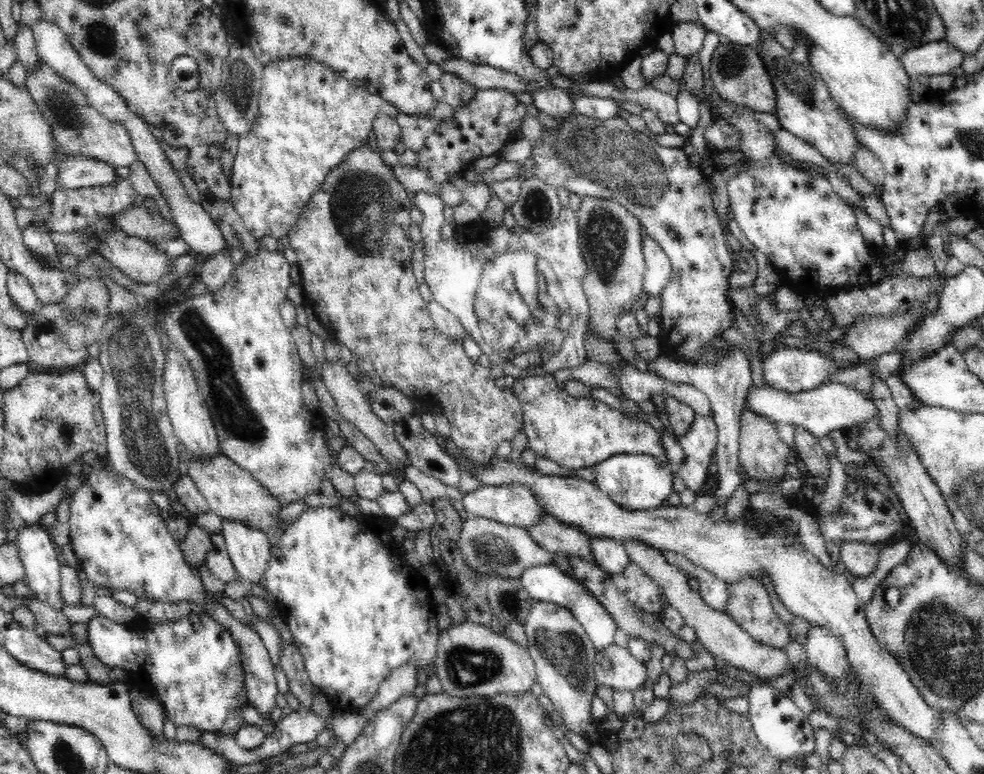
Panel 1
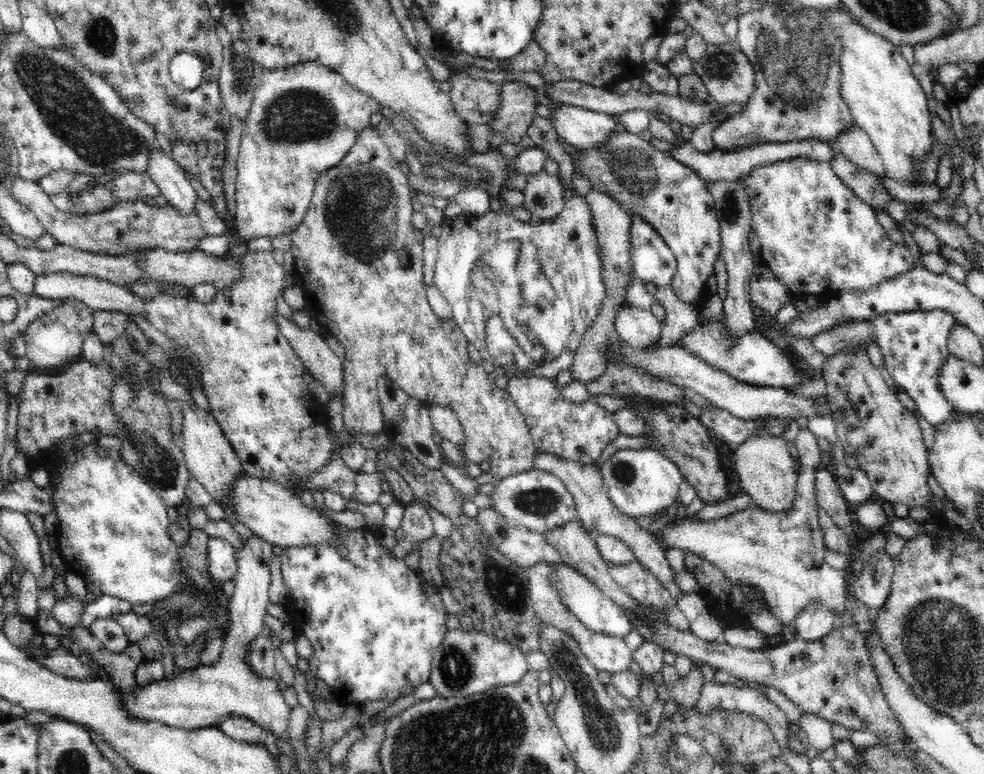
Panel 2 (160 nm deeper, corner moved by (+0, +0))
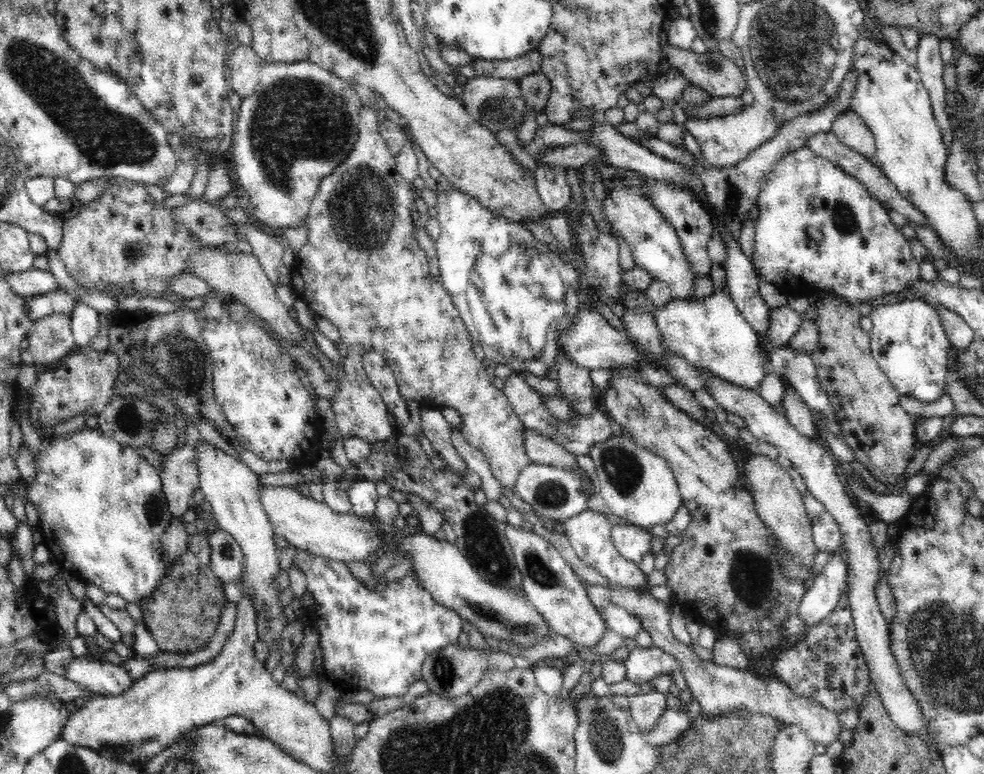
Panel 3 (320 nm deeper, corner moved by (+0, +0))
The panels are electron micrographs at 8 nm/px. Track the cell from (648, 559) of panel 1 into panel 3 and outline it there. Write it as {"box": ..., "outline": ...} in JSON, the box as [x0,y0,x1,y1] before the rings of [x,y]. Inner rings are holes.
{"box":[523,428,580,470],"outline":[[[523,428],[524,449],[527,450],[531,463],[554,466],[563,470],[576,470],[580,468],[575,456],[568,453],[568,450],[554,443],[546,435],[536,434],[536,431]]]}

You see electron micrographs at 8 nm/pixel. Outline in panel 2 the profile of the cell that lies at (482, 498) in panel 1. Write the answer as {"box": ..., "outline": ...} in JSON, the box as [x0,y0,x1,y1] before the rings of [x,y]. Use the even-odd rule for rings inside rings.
{"box":[490,467,581,534],"outline":[[[535,467],[530,468],[527,472],[497,481],[495,490],[490,497],[493,501],[490,508],[493,508],[500,515],[504,515],[508,524],[518,529],[545,534],[573,521],[581,523],[573,495],[565,484],[554,474]]]}

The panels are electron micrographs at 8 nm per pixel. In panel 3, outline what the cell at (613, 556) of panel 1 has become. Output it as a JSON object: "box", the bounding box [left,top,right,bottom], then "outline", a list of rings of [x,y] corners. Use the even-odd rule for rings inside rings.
{"box":[611,524,652,563],"outline":[[[616,524],[612,526],[611,530],[612,543],[624,559],[640,563],[644,555],[648,554],[652,535],[643,527]]]}

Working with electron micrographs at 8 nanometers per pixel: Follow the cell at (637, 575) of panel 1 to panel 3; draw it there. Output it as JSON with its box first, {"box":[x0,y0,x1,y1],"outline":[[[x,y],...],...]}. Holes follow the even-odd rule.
{"box":[564,508,648,590],"outline":[[[590,508],[569,519],[565,523],[564,534],[568,537],[568,541],[576,551],[578,558],[584,560],[592,570],[597,570],[600,574],[606,577],[610,583],[622,586],[630,590],[645,589],[648,583],[646,579],[648,575],[644,575],[638,568],[638,563],[626,560],[618,551],[616,546],[612,543],[612,525],[605,518],[603,514],[593,512]]]}

